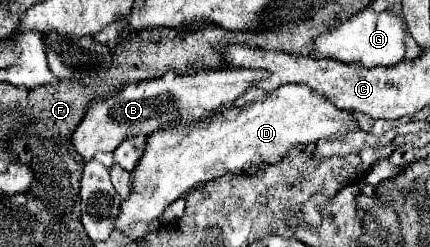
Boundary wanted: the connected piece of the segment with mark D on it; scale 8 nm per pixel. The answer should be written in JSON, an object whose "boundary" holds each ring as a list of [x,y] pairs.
{"boundary":[[[285,85],[266,94],[263,99],[242,107],[232,104],[203,121],[155,131],[147,141],[137,169],[131,173],[133,189],[121,205],[115,229],[123,231],[135,221],[149,223],[159,219],[169,203],[187,195],[197,185],[215,181],[227,173],[253,175],[259,167],[265,169],[285,157],[295,157],[309,143],[357,129],[349,111],[333,107],[329,99],[313,93],[307,85]]]}

